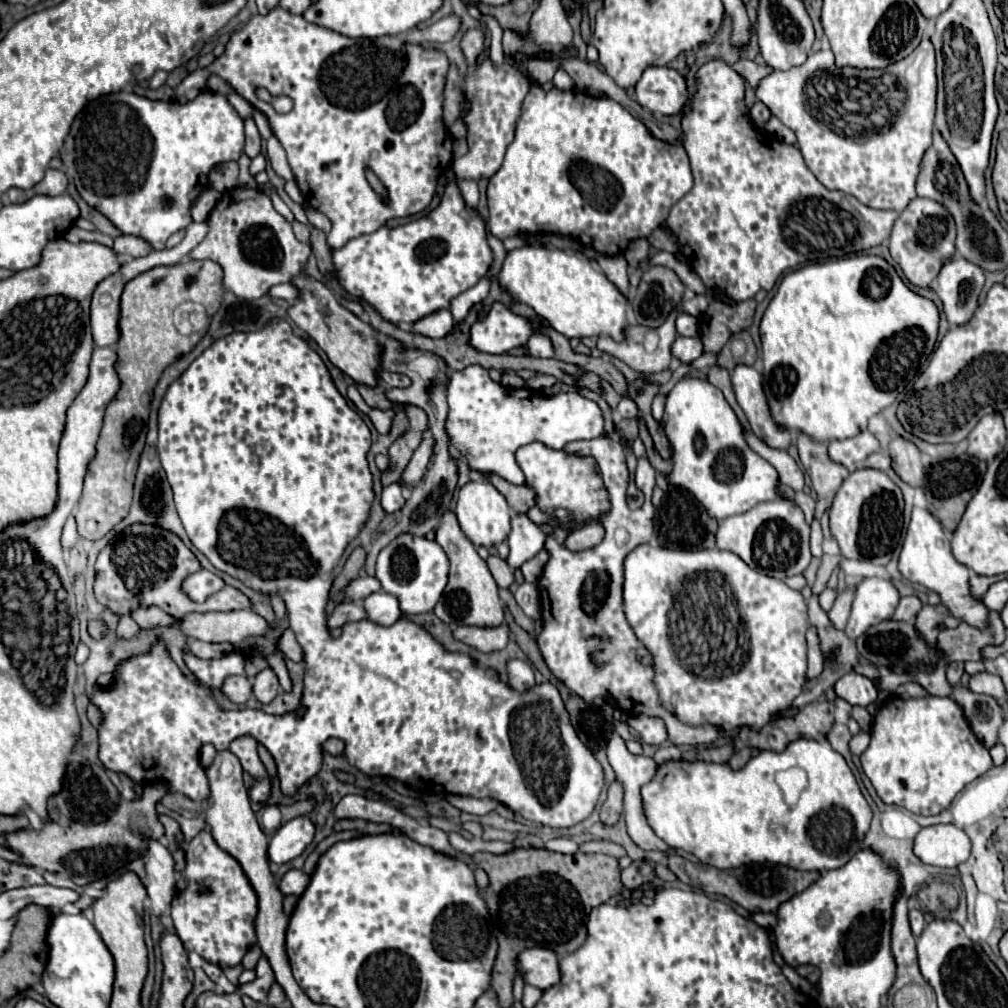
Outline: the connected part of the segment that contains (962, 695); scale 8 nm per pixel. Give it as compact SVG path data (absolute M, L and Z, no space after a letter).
M955 687L953 699L961 703L963 713L969 721L969 727L981 739L985 747L997 743L997 729L1003 723L1003 713L999 703L989 695L977 695L967 687Z

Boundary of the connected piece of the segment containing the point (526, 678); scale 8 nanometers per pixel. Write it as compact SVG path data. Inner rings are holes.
M517 659L509 661L507 671L509 671L509 685L515 691L527 691L527 689L535 687L533 669L525 661L517 661Z

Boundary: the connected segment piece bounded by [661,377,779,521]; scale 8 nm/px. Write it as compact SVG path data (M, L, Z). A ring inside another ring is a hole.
M683 377L667 395L663 429L673 451L673 471L667 475L669 485L691 491L697 501L717 521L745 513L761 501L777 499L777 471L759 457L743 437L741 423L721 389L709 381ZM667 415L667 421L665 421Z

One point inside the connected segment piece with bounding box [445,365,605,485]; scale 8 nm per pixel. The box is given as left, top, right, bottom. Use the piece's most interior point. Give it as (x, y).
(487, 423)

